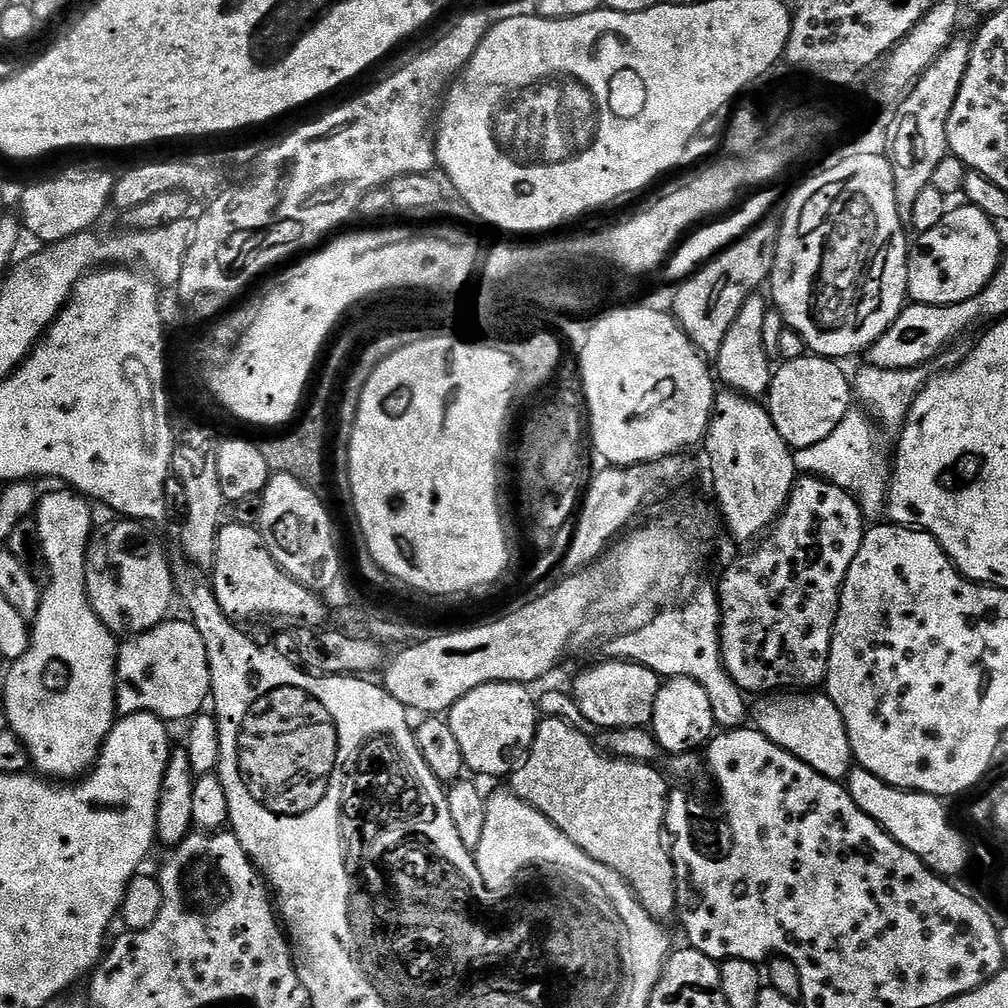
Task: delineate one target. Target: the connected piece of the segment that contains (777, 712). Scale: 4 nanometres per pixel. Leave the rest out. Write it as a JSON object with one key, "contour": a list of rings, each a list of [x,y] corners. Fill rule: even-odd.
{"contour":[[[780,690],[772,694],[764,694],[759,697],[757,704],[750,708],[750,720],[753,725],[770,742],[782,746],[790,754],[794,754],[806,766],[810,766],[818,774],[822,774],[831,780],[843,781],[854,767],[854,757],[850,738],[846,734],[846,722],[842,722],[842,714],[838,714],[838,706],[823,691],[820,690]]]}

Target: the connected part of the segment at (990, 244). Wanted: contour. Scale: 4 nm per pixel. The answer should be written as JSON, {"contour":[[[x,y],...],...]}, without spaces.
{"contour":[[[964,202],[961,205],[961,208],[956,208],[956,206],[949,207],[948,213],[944,215],[942,222],[938,222],[938,226],[934,226],[934,230],[926,230],[915,237],[908,254],[908,294],[911,303],[957,304],[958,302],[966,302],[970,298],[977,296],[990,282],[990,278],[994,278],[994,274],[1000,269],[1002,249],[1000,249],[1000,232],[996,229],[999,228],[997,221],[990,219],[986,214],[982,214],[982,210],[978,210],[970,203]]]}

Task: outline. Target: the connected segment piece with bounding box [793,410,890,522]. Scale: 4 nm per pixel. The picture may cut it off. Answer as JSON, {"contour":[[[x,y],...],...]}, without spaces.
{"contour":[[[849,410],[846,418],[834,426],[833,432],[814,446],[797,448],[793,451],[797,473],[819,476],[834,486],[849,492],[856,500],[865,521],[880,522],[885,519],[888,506],[888,485],[890,483],[890,456],[880,445],[881,429],[869,413],[863,410]]]}

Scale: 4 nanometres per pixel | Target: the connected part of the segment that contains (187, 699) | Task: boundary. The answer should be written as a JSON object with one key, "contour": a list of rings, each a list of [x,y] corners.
{"contour":[[[169,618],[163,624],[154,626],[141,636],[125,639],[116,653],[116,711],[129,716],[135,712],[149,712],[159,716],[165,722],[172,720],[191,721],[192,717],[201,715],[200,708],[209,703],[212,694],[212,675],[210,662],[206,654],[206,642],[198,634],[196,625],[187,619]]]}

